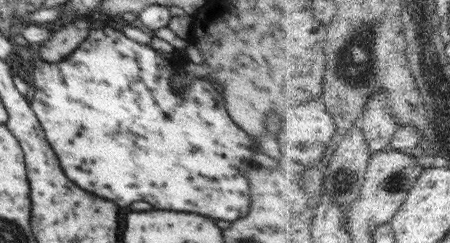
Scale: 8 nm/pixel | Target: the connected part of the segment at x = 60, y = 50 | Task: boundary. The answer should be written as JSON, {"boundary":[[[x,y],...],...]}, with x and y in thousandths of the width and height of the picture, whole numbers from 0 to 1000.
{"boundary":[[[178,74],[118,132],[111,165],[80,193],[80,235],[107,259],[129,259],[147,243],[198,148],[198,103],[196,86]]]}

